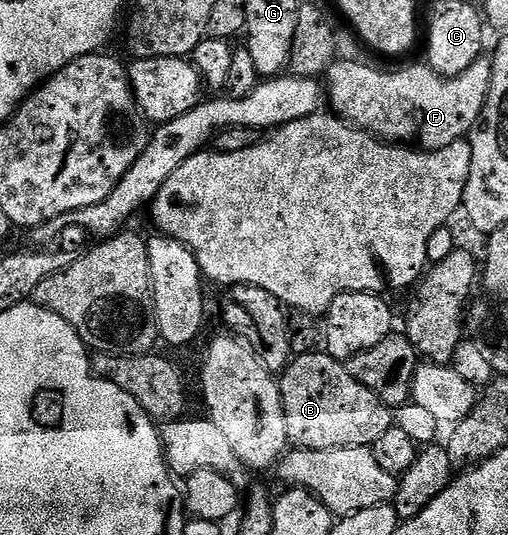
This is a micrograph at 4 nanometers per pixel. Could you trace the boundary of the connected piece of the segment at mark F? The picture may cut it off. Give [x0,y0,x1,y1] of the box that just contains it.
[324,57,492,151]

